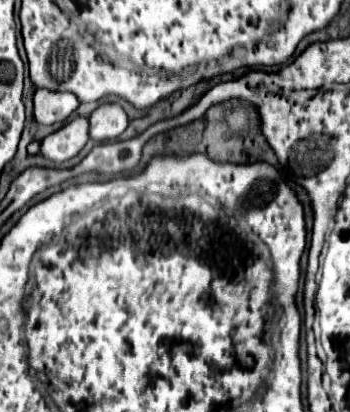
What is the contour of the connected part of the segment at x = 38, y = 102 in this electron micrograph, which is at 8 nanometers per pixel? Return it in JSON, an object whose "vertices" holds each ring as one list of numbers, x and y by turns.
{"vertices":[[51,90,35,92,35,120,43,126,63,124,77,108,79,100,71,92,51,92]]}

